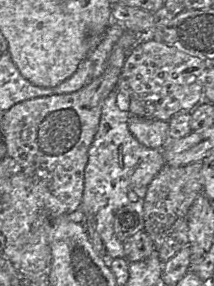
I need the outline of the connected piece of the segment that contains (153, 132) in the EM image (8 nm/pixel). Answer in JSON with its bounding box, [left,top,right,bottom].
[128,115,169,150]

